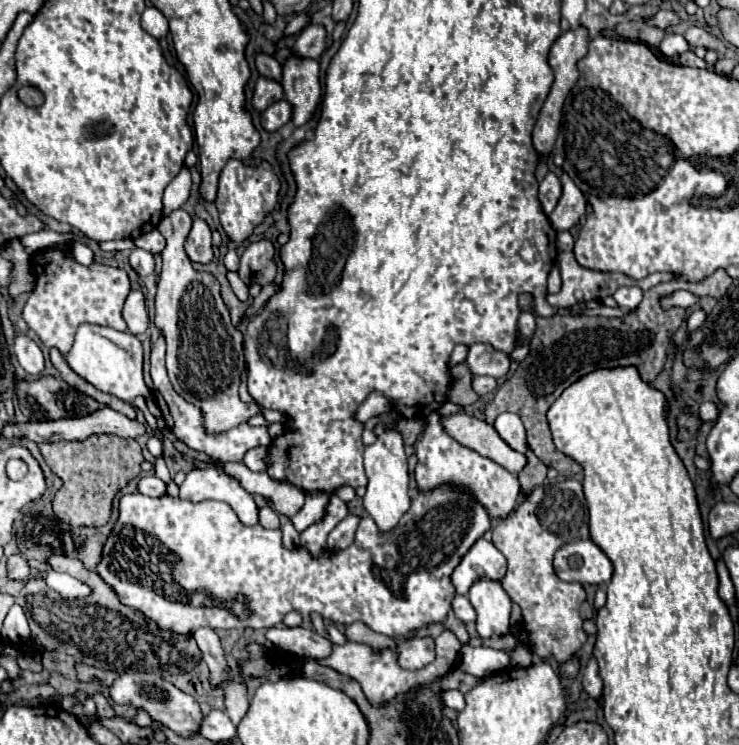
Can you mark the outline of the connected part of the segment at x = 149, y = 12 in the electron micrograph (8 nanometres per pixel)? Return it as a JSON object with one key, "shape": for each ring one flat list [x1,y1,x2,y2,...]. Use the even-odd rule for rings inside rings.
{"shape":[[145,8,141,16,141,26,155,38,165,38,169,32,167,18,157,8]]}

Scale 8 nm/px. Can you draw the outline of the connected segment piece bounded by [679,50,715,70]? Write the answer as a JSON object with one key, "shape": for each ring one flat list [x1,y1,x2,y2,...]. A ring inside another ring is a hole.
{"shape":[[687,50,685,54,681,54,681,56,679,56,679,64,683,64,683,66,693,66,693,68,709,68,709,70,715,70,715,68,709,66,703,58,695,56,693,50]]}

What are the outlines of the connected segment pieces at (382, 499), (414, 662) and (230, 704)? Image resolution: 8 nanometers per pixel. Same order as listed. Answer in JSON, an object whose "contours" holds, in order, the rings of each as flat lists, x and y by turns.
{"contours":[[[395,424,391,430,377,426,375,434,377,434,377,442,365,448,365,472,369,478,369,484,367,484,367,494,363,496,363,508,375,520,379,530,387,532,387,530,393,530,399,524,401,516,411,508,409,468,407,468,407,456,403,450,403,438,395,430]],[[413,636,399,640,395,654,399,666,403,666,405,670,421,670,423,666,435,660,435,640,431,636,425,638]],[[229,682,225,686,225,706,227,714,233,720,233,724,239,724,243,714,247,714,247,698,245,698,245,684,239,682]]]}

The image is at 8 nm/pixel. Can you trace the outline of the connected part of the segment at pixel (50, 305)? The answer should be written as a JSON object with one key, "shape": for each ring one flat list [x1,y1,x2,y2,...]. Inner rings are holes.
{"shape":[[73,242,55,244,33,254,31,268,35,274,35,288,23,308,23,318,47,348,57,348,67,356,67,350,71,350,71,342,75,340,75,330,85,322,103,324,119,332,127,330,121,316,129,294,129,278,125,270,107,264,79,264,73,258]]}

